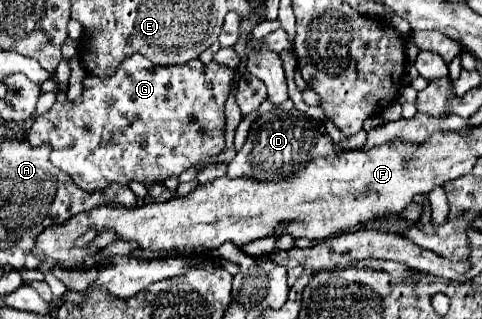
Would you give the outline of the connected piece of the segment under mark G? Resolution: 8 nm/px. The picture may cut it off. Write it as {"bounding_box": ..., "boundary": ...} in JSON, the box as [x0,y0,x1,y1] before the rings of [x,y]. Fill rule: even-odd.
{"bounding_box":[26,54,234,192],"boundary":[[[132,54],[118,66],[112,78],[100,80],[86,76],[82,84],[82,100],[66,100],[64,104],[56,102],[48,114],[36,118],[26,142],[30,146],[50,142],[50,162],[70,174],[82,190],[94,192],[106,190],[110,184],[128,186],[130,182],[140,182],[144,186],[160,184],[170,174],[178,176],[190,166],[202,166],[204,160],[214,158],[224,150],[224,102],[230,94],[232,74],[234,70],[226,66],[216,66],[216,62],[206,66],[198,58],[180,66],[156,66],[142,54]]]}

